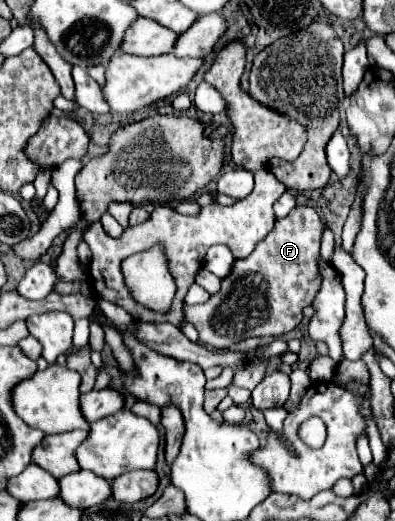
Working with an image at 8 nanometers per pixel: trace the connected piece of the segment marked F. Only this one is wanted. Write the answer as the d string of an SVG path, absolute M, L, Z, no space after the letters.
M295 206L285 218L275 220L275 228L267 234L267 238L257 244L251 256L235 262L233 272L221 282L221 290L211 296L209 302L199 306L185 306L185 316L191 324L195 324L199 340L213 348L229 348L231 344L251 336L281 336L295 330L303 320L303 308L313 304L321 288L319 244L323 230L323 220L309 206Z

